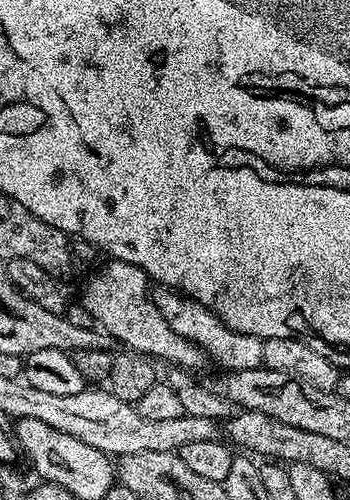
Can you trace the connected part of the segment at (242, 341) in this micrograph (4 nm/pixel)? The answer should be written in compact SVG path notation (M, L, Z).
M157 287L152 290L155 307L159 307L159 315L171 325L171 331L207 354L210 362L222 365L225 371L251 371L263 366L263 340L255 335L243 335L235 332L227 323L223 323L209 308L195 299L177 292L176 289Z

